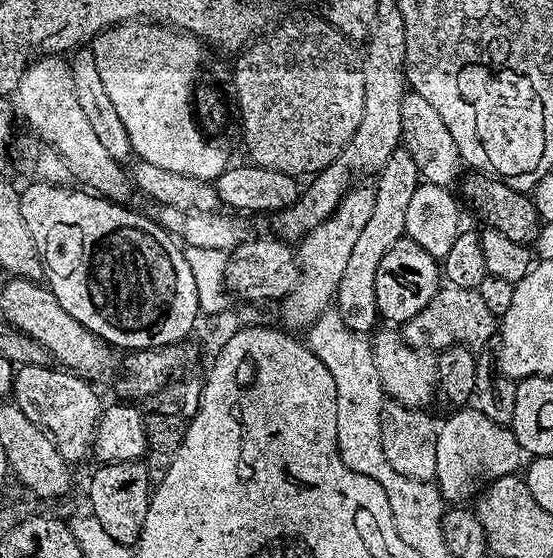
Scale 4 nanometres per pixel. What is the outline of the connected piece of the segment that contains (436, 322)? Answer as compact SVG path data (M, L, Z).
M447 285L438 289L416 316L401 323L400 337L406 345L419 352L441 352L449 346L467 346L469 350L482 352L487 349L490 337L493 334L495 337L499 326L499 319L484 305L478 289Z

